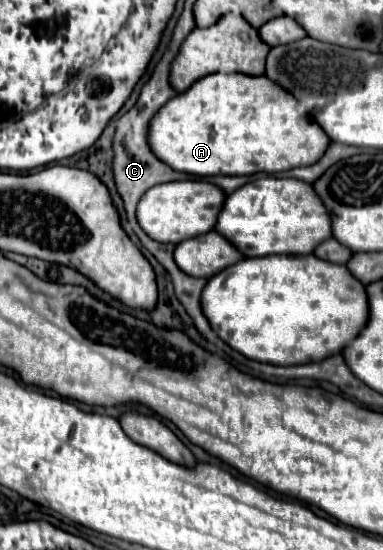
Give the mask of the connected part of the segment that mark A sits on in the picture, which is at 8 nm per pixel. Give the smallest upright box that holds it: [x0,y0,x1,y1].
[148,74,328,176]

